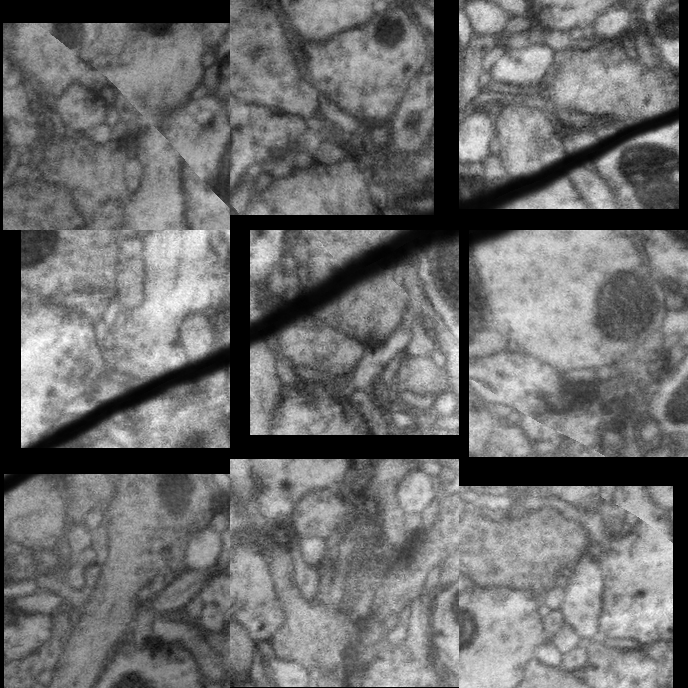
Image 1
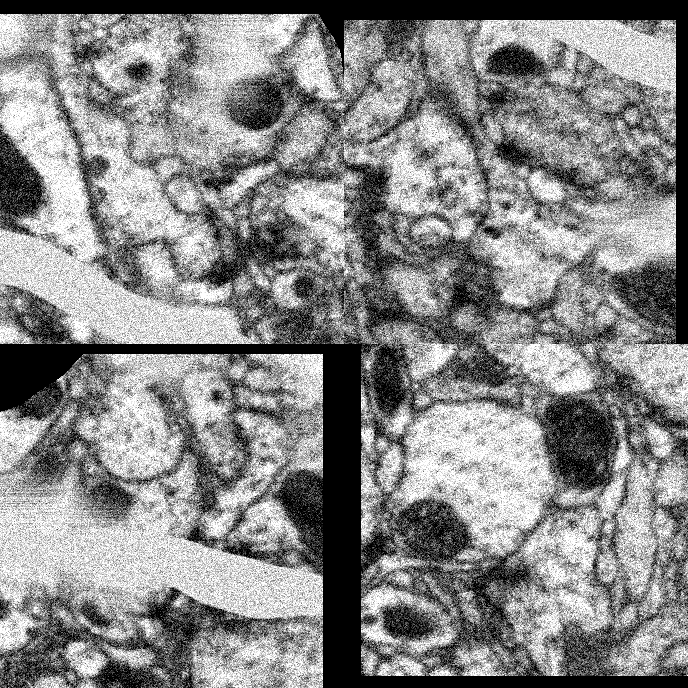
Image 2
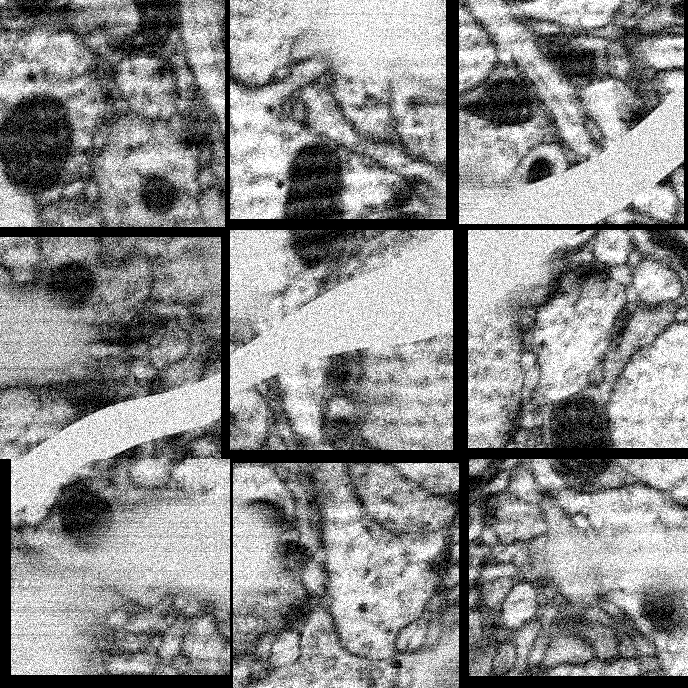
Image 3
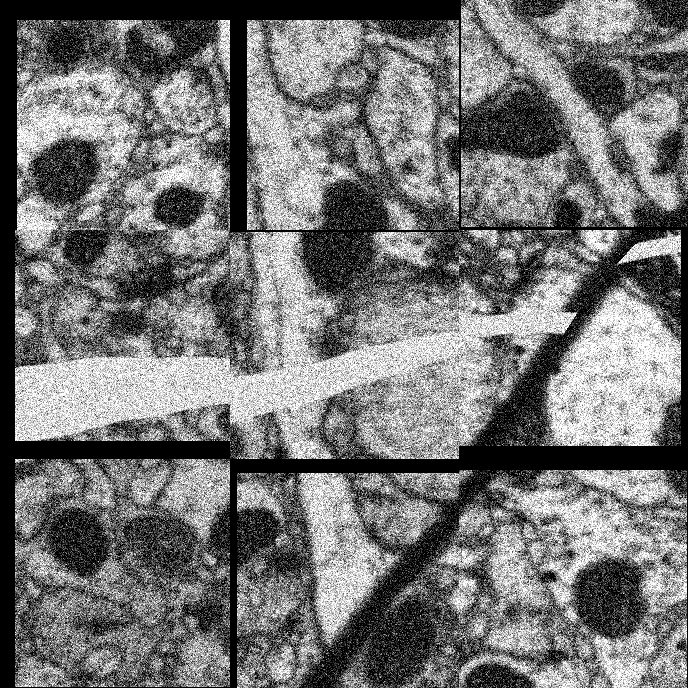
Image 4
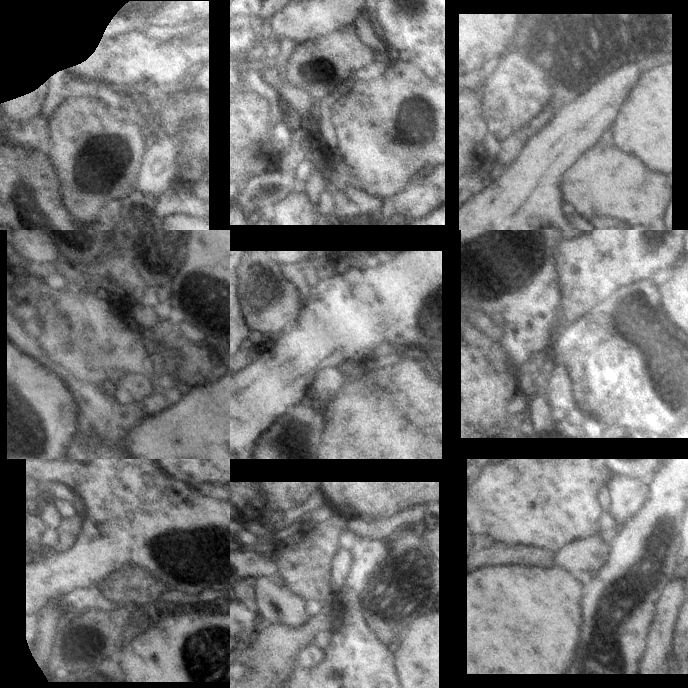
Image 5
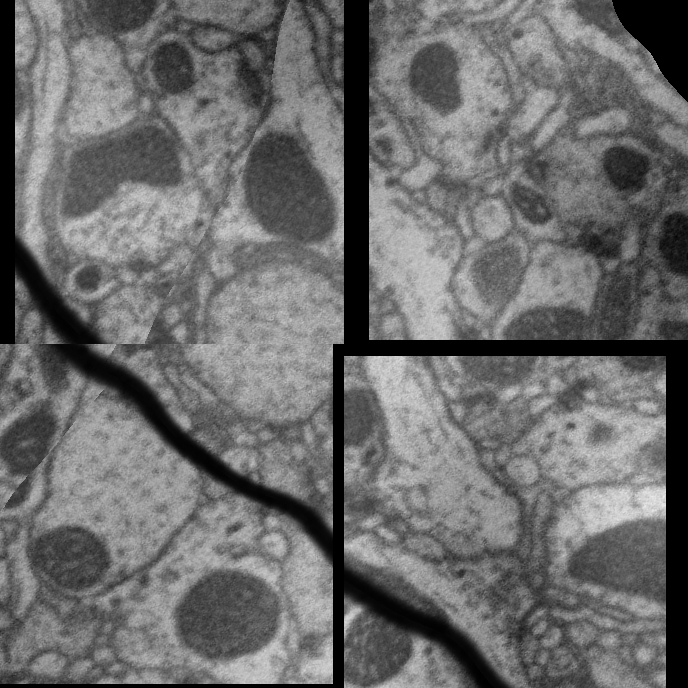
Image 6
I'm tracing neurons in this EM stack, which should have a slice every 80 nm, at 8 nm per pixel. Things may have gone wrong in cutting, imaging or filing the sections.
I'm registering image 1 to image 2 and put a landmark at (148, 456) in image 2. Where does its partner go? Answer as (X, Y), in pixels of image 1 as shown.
(324, 6)

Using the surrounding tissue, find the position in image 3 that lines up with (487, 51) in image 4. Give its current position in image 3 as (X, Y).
(468, 36)

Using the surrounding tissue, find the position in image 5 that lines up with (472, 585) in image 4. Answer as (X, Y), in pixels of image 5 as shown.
(248, 620)

